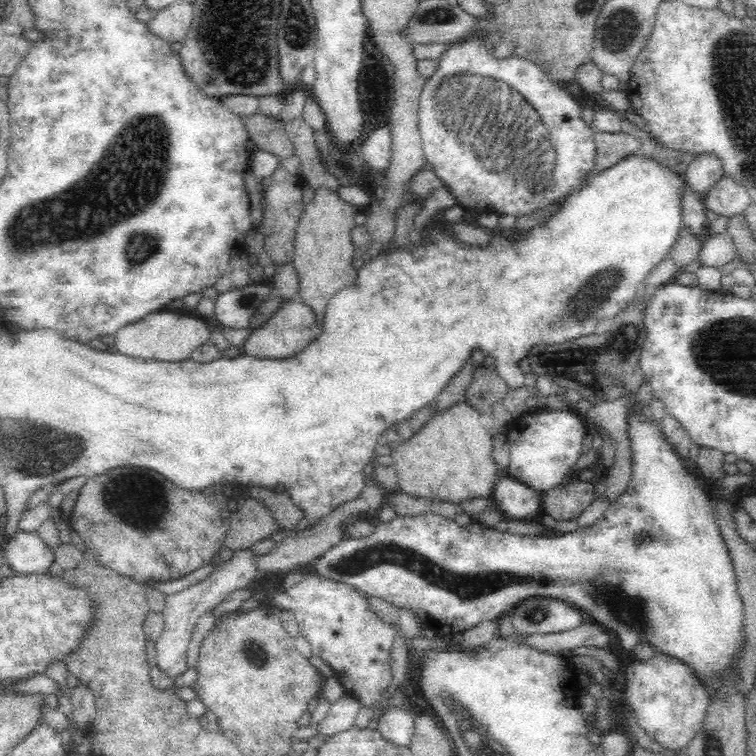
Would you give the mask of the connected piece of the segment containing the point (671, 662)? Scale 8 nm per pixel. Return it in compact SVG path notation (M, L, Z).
M657 651L647 659L632 662L625 674L622 704L634 715L637 724L659 745L668 750L683 750L698 730L708 699L709 690L704 678L694 667L674 655Z

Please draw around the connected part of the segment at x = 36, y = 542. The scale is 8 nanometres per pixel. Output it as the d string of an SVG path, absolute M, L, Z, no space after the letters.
M18 531L6 548L9 566L21 575L52 575L52 564L57 562L55 550L50 548L37 531Z

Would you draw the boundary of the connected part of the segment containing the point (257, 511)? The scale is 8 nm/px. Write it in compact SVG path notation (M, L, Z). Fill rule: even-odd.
M250 497L240 498L231 514L224 545L234 552L248 549L250 544L280 532L278 520L266 504Z

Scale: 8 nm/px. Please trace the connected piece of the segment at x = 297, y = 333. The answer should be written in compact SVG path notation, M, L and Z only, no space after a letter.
M283 298L278 308L256 328L249 330L248 336L242 345L244 354L253 357L286 358L303 347L321 331L310 305L302 300Z

